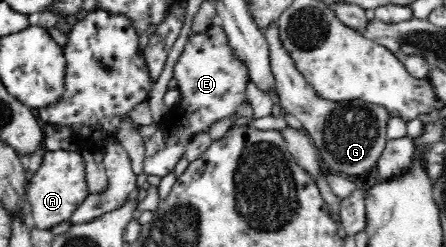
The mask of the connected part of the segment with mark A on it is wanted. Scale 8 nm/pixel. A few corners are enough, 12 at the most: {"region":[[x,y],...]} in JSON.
{"region":[[45,152],[26,187],[35,225],[69,221],[89,195],[82,154]]}

